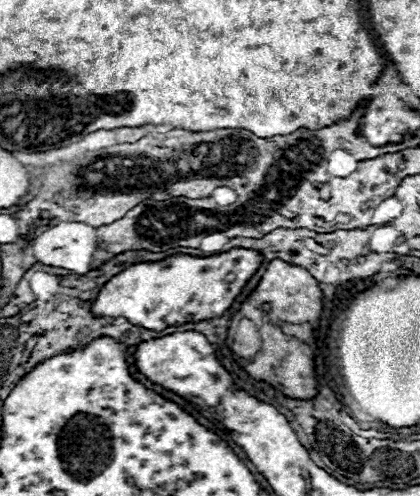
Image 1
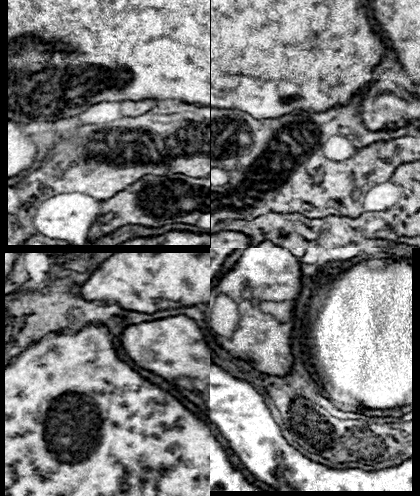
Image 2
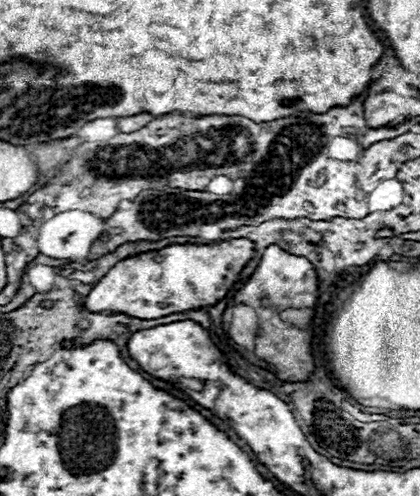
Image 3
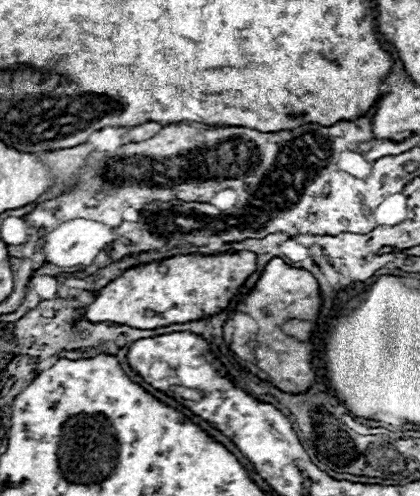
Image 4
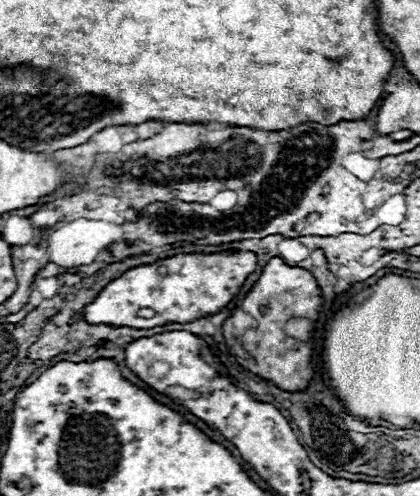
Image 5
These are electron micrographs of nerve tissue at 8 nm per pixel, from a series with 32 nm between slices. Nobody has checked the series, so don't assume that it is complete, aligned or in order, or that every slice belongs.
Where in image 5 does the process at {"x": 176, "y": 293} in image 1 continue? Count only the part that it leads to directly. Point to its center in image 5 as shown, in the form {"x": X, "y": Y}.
{"x": 197, "y": 285}

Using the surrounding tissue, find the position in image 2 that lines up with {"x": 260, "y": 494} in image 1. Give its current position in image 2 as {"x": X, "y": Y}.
{"x": 232, "y": 471}

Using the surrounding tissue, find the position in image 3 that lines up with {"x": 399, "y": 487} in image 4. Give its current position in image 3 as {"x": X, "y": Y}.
{"x": 400, "y": 472}

